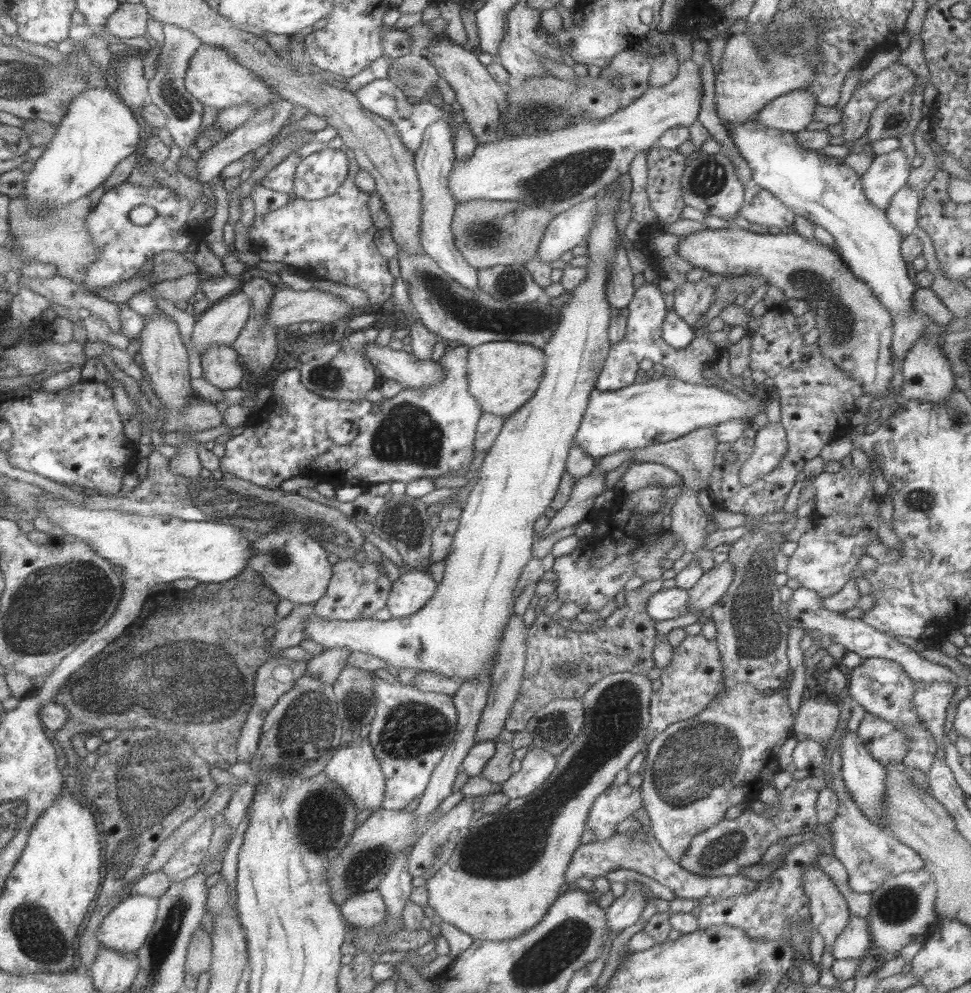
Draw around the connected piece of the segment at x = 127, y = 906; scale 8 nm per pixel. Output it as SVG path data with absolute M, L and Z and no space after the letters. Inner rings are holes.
M130 895L104 920L98 938L102 946L120 952L138 952L158 924L161 898Z

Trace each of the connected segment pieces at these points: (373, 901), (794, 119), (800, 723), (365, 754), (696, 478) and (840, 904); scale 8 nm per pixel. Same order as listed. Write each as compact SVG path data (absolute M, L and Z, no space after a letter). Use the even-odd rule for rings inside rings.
M380 889L360 892L342 904L347 920L357 928L372 928L386 922L388 903Z
M793 90L771 100L754 114L758 124L786 132L798 132L807 128L813 120L816 95L810 90Z
M805 695L795 717L793 731L799 739L828 741L836 734L840 712L837 703L825 701L817 695Z
M370 736L357 737L352 743L344 743L338 755L328 765L327 772L330 780L338 782L352 796L360 810L369 810L374 814L385 808L389 777L377 758L377 750L374 749Z
M710 424L704 428L696 428L692 432L688 432L686 436L669 440L661 443L654 443L644 448L637 448L637 450L621 450L618 452L610 453L603 458L596 461L593 472L602 472L607 474L611 470L618 468L619 465L636 458L642 462L657 462L664 464L672 470L676 470L679 476L683 479L684 487L692 488L698 492L709 489L710 473L714 470L714 453L716 452L716 445L719 440L716 440L714 429L716 424Z
M820 865L804 870L802 887L808 895L811 924L818 928L825 942L821 968L831 968L834 962L832 946L840 932L846 928L850 910L832 878Z

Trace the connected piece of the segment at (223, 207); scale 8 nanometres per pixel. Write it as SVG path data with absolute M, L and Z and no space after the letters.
M222 180L216 183L213 193L217 200L216 212L210 222L208 233L204 236L204 239L210 244L212 252L224 259L228 254L233 254L231 246L228 246L223 239L224 227L231 216L230 197L223 186Z

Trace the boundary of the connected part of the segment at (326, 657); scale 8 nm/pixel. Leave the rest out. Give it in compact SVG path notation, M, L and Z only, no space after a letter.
M330 648L310 661L307 675L314 676L324 683L335 685L345 668L351 664L352 656L358 655L350 648Z

